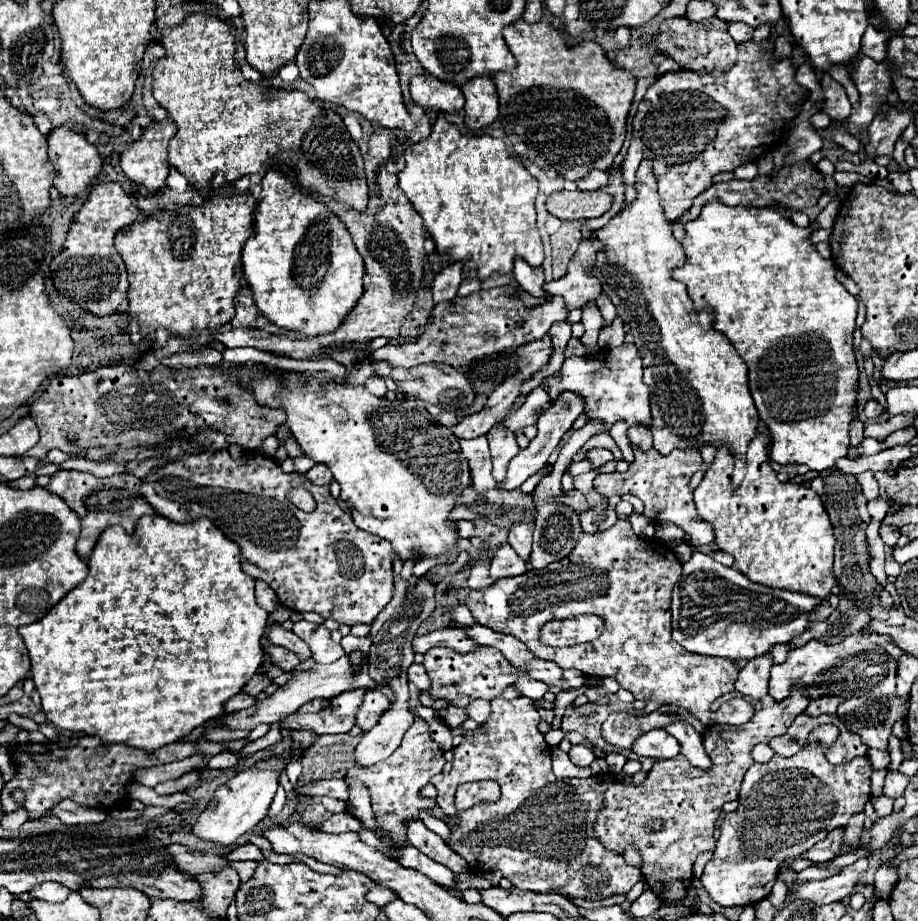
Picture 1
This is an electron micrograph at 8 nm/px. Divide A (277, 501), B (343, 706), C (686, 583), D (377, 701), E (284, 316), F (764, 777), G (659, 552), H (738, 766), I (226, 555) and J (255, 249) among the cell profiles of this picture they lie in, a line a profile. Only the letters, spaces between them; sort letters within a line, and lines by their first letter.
A
B
C
D
E J
F
G
H
I

